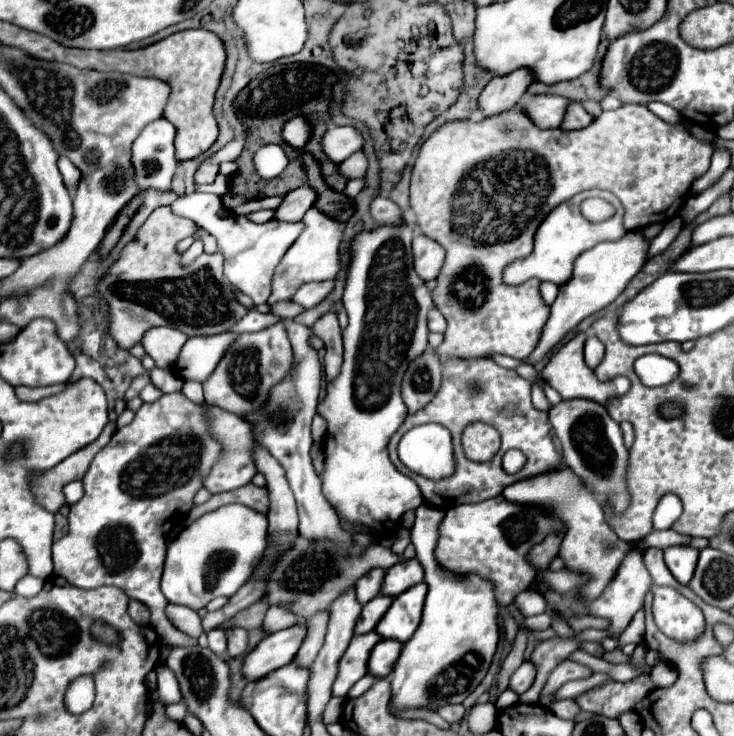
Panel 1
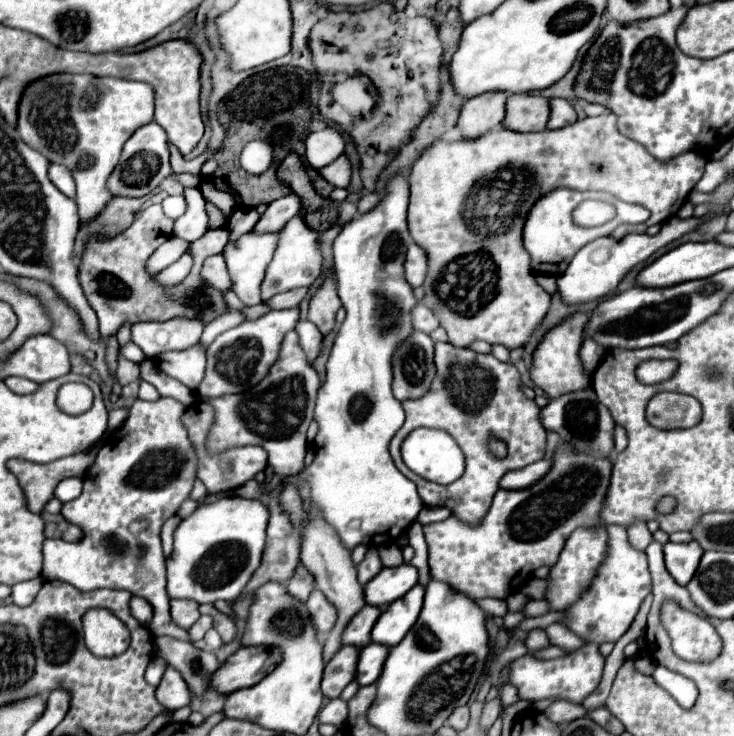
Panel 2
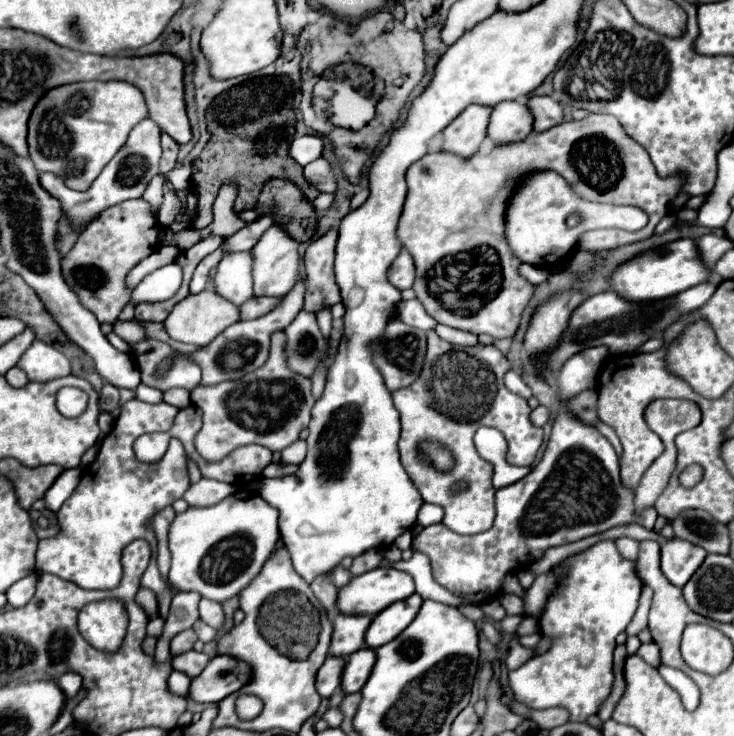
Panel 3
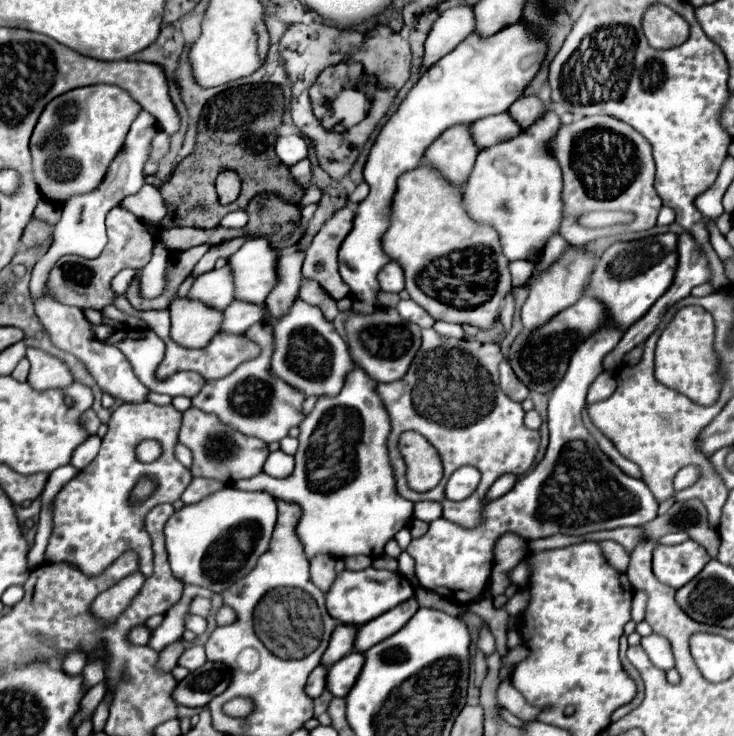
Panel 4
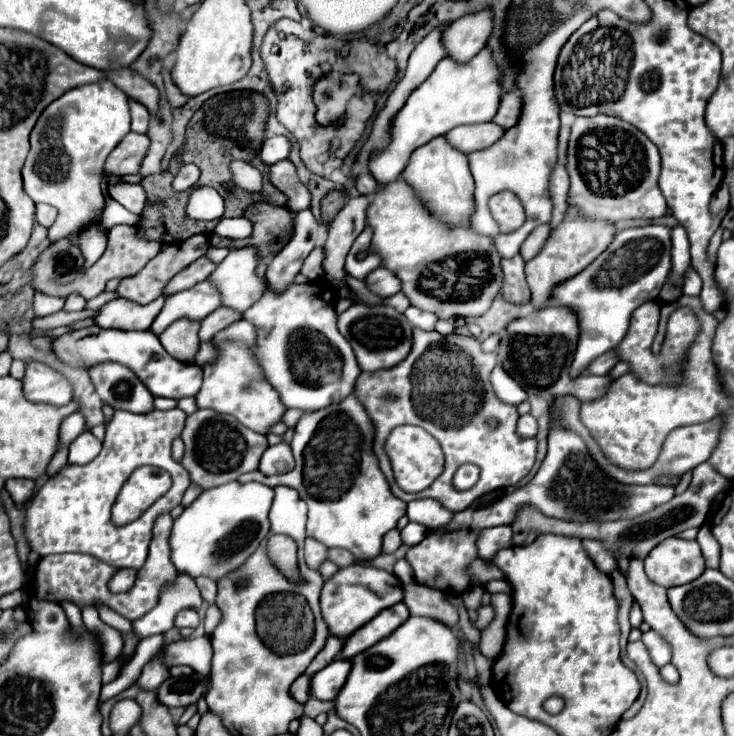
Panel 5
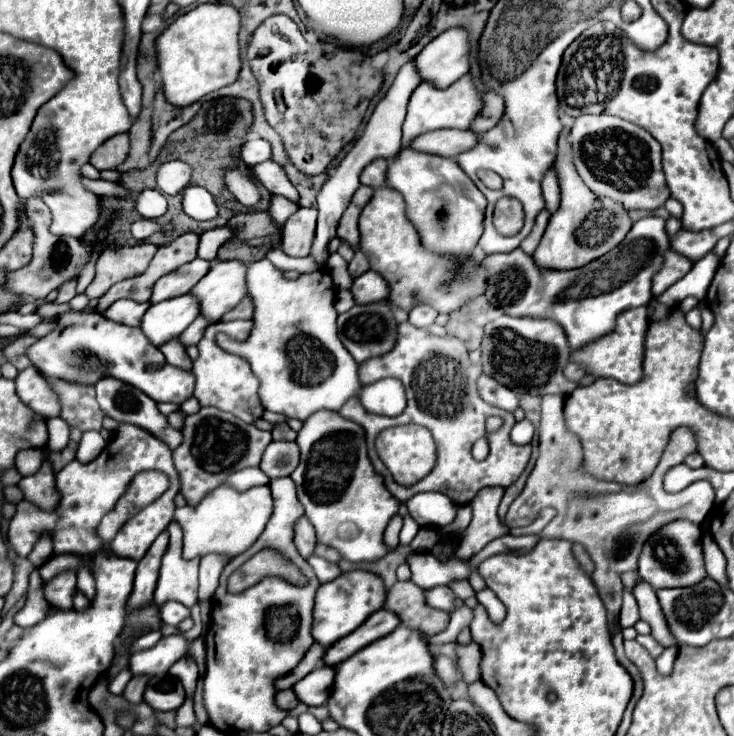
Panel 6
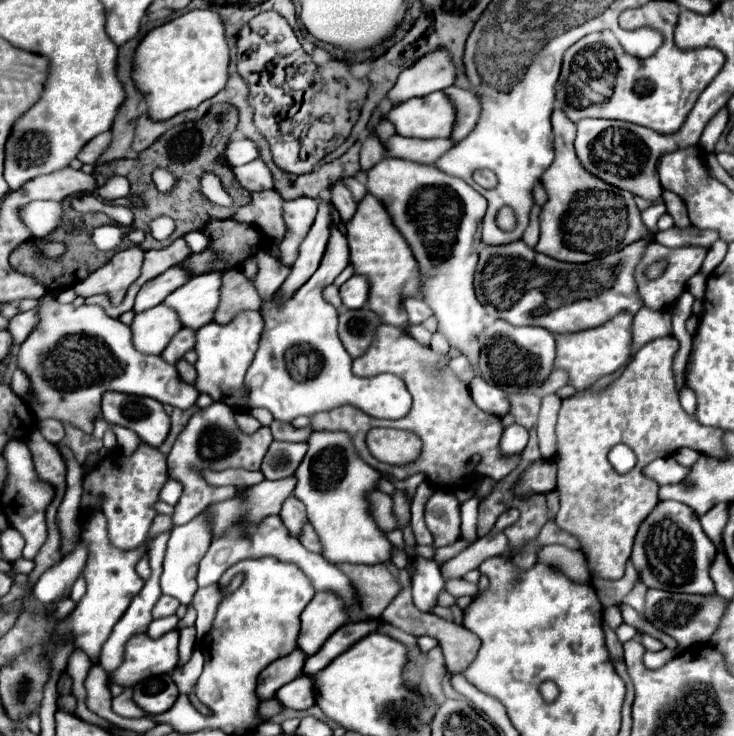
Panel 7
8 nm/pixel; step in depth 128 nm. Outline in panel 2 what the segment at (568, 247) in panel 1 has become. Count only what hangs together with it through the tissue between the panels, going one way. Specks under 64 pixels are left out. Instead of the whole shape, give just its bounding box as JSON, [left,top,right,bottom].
[524,188,646,276]

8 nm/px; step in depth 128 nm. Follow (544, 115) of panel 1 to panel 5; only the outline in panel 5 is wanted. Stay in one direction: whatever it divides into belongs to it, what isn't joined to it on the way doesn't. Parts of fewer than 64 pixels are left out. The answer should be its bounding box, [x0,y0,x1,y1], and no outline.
[446,122,506,154]

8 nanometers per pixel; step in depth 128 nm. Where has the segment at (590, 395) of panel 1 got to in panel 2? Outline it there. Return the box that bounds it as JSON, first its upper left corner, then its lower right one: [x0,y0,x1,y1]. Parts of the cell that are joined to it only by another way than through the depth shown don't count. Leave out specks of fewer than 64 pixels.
[530,314,590,398]

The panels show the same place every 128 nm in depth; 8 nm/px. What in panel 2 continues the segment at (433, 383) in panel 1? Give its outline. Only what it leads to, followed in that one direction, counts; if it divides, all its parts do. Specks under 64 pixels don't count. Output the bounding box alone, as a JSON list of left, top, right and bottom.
[394,332,434,402]

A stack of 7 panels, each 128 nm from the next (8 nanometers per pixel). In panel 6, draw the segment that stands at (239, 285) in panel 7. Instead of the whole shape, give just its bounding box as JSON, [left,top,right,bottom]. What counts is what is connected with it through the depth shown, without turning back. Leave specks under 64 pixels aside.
[222,296,254,322]

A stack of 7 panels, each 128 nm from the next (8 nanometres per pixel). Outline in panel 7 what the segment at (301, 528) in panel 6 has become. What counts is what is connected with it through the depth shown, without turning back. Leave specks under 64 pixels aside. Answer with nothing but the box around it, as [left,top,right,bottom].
[280,496,308,538]

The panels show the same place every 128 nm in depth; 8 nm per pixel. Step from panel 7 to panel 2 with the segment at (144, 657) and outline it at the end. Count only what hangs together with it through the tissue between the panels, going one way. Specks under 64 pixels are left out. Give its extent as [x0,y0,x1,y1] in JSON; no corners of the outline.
[156,636,220,696]

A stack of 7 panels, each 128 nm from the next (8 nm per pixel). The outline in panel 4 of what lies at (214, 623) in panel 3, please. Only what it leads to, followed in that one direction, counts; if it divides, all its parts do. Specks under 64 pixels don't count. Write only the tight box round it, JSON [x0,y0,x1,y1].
[190,598,212,618]

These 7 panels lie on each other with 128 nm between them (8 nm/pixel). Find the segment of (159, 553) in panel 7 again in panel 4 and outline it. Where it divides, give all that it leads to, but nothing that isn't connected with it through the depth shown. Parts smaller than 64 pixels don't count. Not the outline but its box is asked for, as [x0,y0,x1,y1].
[180,408,270,484]

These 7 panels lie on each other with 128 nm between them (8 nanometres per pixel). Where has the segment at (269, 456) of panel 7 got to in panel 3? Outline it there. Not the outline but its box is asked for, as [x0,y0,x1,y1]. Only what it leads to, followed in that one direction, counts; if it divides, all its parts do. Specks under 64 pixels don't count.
[262,462,298,478]

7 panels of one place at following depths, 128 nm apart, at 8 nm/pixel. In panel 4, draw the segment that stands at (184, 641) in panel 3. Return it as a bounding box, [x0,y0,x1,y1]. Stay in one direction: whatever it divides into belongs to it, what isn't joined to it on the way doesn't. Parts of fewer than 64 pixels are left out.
[158,640,186,672]

